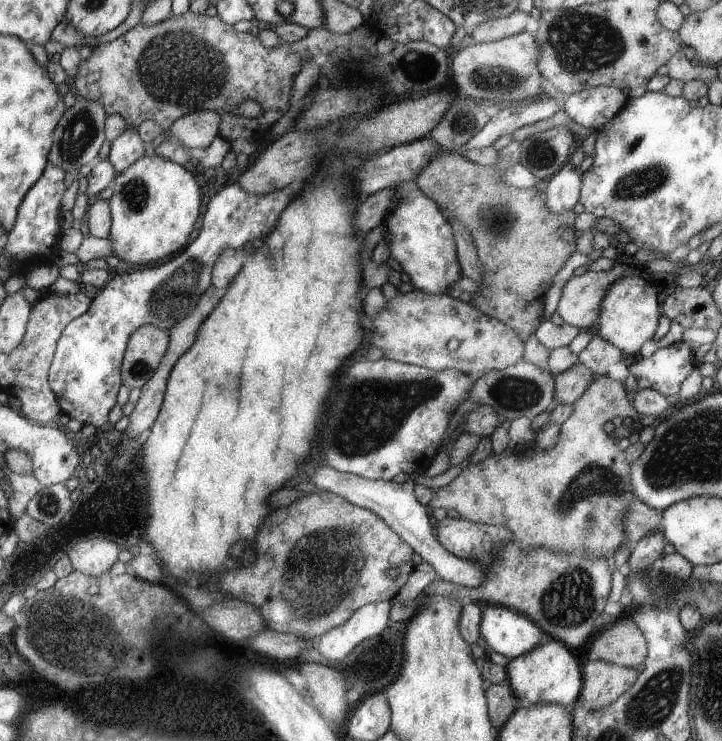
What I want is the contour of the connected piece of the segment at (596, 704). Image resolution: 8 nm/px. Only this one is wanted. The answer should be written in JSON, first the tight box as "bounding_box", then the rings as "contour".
{"bounding_box":[580,658,639,711],"contour":[[[588,658],[583,668],[584,684],[580,702],[597,711],[619,699],[639,678],[636,669]]]}

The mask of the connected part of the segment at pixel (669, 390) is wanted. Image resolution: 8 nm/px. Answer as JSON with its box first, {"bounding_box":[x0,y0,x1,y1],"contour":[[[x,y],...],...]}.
{"bounding_box":[623,341,697,400],"contour":[[[678,341],[667,348],[657,349],[650,358],[629,362],[629,374],[623,384],[628,394],[651,388],[670,400],[676,400],[681,384],[697,363],[691,346]]]}

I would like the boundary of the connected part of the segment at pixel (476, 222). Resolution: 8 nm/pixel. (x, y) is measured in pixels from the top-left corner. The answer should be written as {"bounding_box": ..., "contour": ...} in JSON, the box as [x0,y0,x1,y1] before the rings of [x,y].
{"bounding_box":[413,153,578,342],"contour":[[[440,153],[413,182],[426,196],[437,202],[449,222],[457,221],[471,231],[484,272],[483,281],[479,283],[482,292],[474,293],[470,303],[489,317],[497,318],[513,328],[519,334],[519,339],[526,342],[528,336],[538,328],[538,316],[544,310],[544,292],[576,250],[574,220],[578,215],[574,214],[573,209],[562,214],[553,213],[547,207],[547,196],[542,185],[540,188],[514,188],[503,181],[503,172],[495,166],[472,162],[467,157],[445,157]]]}

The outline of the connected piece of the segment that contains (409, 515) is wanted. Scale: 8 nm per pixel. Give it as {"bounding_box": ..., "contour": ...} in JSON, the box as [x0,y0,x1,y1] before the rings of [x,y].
{"bounding_box":[312,466,486,587],"contour":[[[322,466],[314,472],[312,482],[316,484],[320,491],[336,493],[338,496],[344,497],[344,500],[376,513],[393,532],[399,534],[404,541],[407,541],[415,549],[416,554],[421,556],[422,560],[434,568],[439,578],[454,582],[458,587],[477,587],[481,585],[486,580],[486,571],[482,568],[482,565],[476,561],[457,557],[455,553],[440,544],[438,537],[435,535],[435,521],[429,512],[430,509],[420,504],[416,498],[413,480],[417,476],[416,474],[410,475],[406,482],[396,483],[395,481],[367,479],[352,473],[340,472],[335,468]]]}

